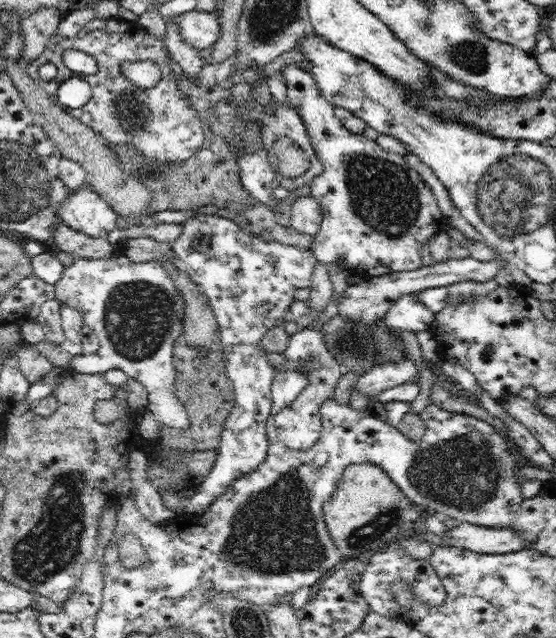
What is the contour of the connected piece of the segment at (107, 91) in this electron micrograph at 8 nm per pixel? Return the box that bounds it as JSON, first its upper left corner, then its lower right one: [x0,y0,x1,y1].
[26,17,204,164]

